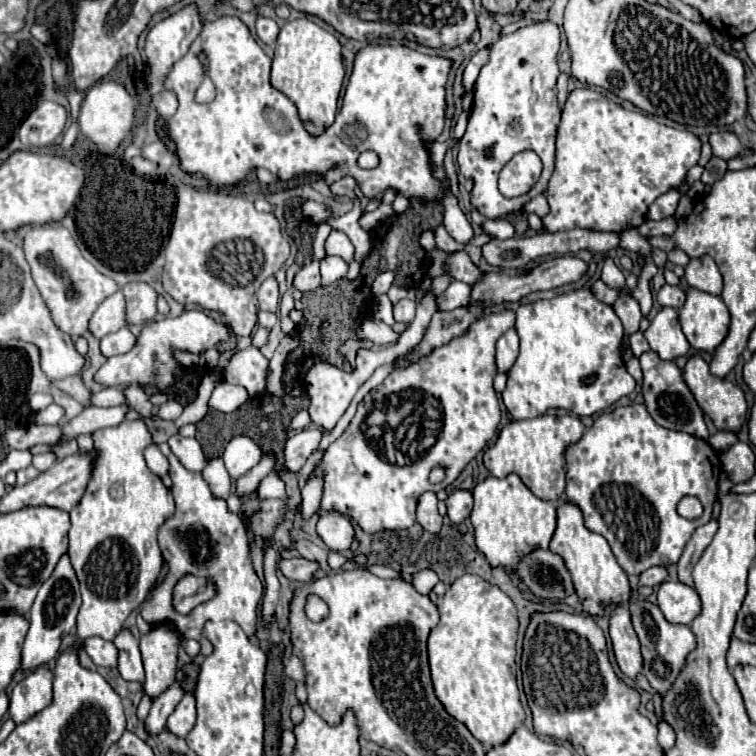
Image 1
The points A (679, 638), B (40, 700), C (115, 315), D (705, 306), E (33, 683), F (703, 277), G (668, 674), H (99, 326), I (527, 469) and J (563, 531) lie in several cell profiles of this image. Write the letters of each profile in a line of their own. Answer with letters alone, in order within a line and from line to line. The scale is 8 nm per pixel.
A G
B E
C H
D
F
I
J

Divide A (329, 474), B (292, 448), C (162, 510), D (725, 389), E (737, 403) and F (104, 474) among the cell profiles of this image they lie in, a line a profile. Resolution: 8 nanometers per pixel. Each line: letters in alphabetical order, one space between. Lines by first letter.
A
B
C F
D E

